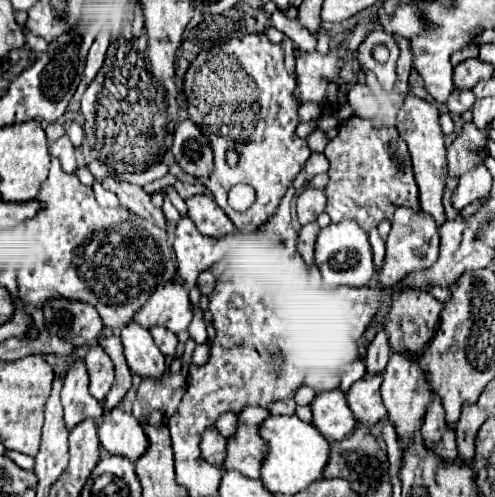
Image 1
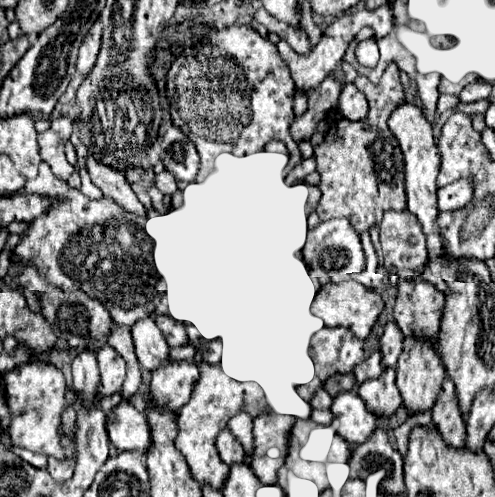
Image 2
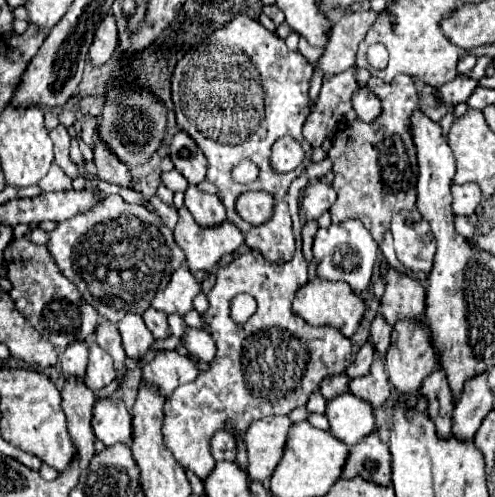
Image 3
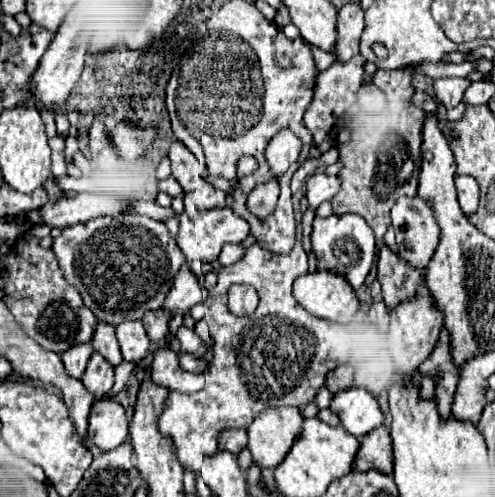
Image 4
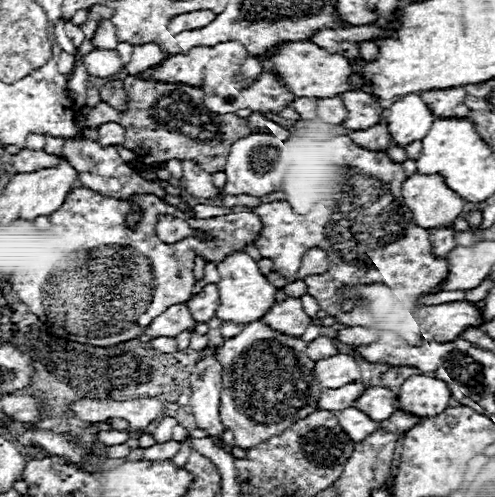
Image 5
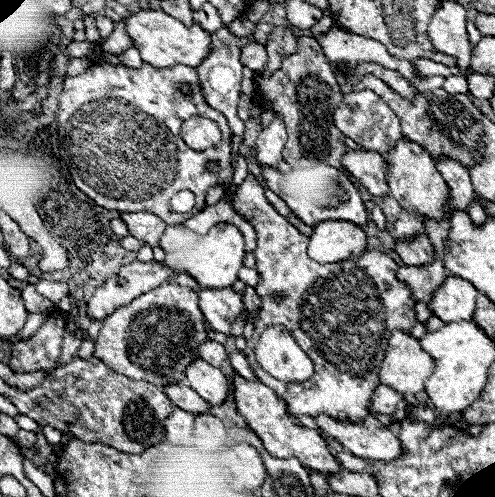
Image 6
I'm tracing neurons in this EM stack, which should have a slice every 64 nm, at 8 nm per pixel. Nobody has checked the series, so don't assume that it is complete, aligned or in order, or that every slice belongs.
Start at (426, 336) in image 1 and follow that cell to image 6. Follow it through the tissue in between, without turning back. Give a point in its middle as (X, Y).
(370, 168)

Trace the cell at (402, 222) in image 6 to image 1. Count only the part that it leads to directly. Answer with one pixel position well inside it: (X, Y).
(349, 373)

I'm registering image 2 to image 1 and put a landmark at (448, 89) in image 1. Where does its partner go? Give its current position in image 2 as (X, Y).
(437, 89)

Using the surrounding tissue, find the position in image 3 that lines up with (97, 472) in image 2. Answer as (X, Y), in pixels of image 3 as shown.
(86, 472)

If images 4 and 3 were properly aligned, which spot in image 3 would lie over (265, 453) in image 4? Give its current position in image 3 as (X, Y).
(265, 461)

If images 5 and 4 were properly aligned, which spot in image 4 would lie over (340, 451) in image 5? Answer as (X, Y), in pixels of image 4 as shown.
(51, 335)

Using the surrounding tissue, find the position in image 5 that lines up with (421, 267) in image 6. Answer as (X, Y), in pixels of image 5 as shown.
(364, 118)

